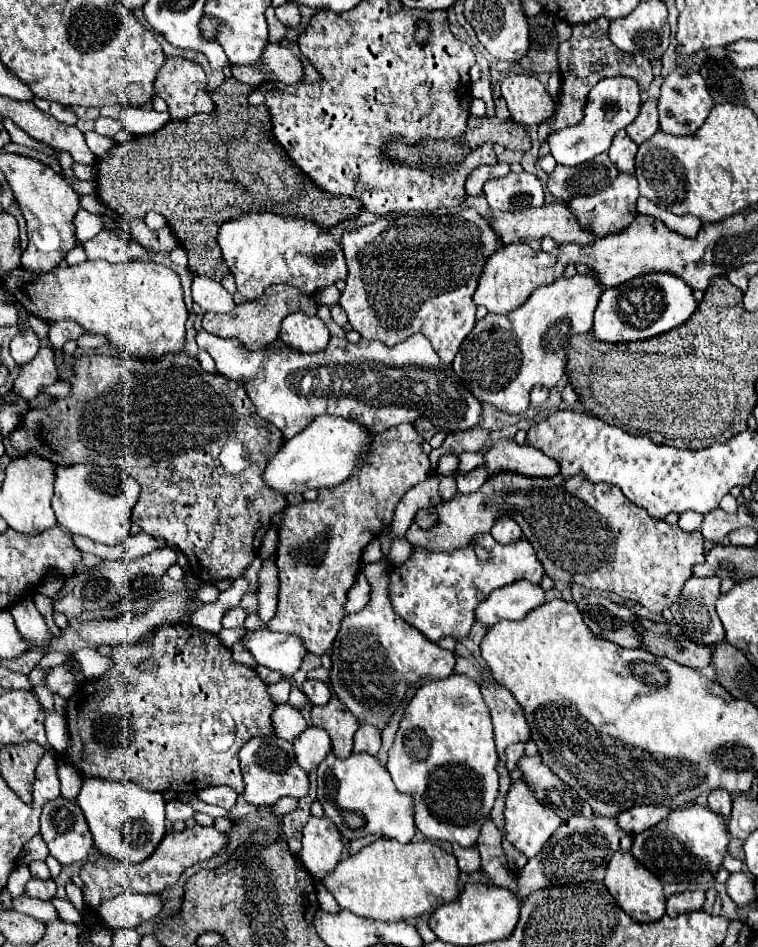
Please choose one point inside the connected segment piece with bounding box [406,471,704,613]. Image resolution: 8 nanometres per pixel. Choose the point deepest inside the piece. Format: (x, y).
(584, 533)

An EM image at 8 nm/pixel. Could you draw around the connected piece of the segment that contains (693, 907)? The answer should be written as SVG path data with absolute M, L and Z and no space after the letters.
M684 891L684 893L676 893L668 899L666 903L666 913L670 917L678 917L682 913L688 913L688 911L700 911L702 905L704 905L704 891Z

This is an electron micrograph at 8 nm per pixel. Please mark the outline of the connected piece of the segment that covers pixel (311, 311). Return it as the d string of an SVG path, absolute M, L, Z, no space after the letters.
M272 285L264 291L260 299L244 301L232 309L232 313L206 313L202 319L204 331L218 335L218 337L236 337L240 339L248 349L264 349L264 345L270 345L280 331L282 319L292 311L304 311L308 315L316 315L318 305L312 295L300 293L300 289L292 285Z

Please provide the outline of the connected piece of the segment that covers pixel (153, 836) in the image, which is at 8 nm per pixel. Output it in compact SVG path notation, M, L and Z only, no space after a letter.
M86 777L76 801L82 807L84 817L94 835L94 847L102 855L118 859L122 863L128 865L142 863L146 857L152 855L152 851L158 847L158 843L166 833L164 797L156 791L144 791L134 783L118 783L118 781Z

